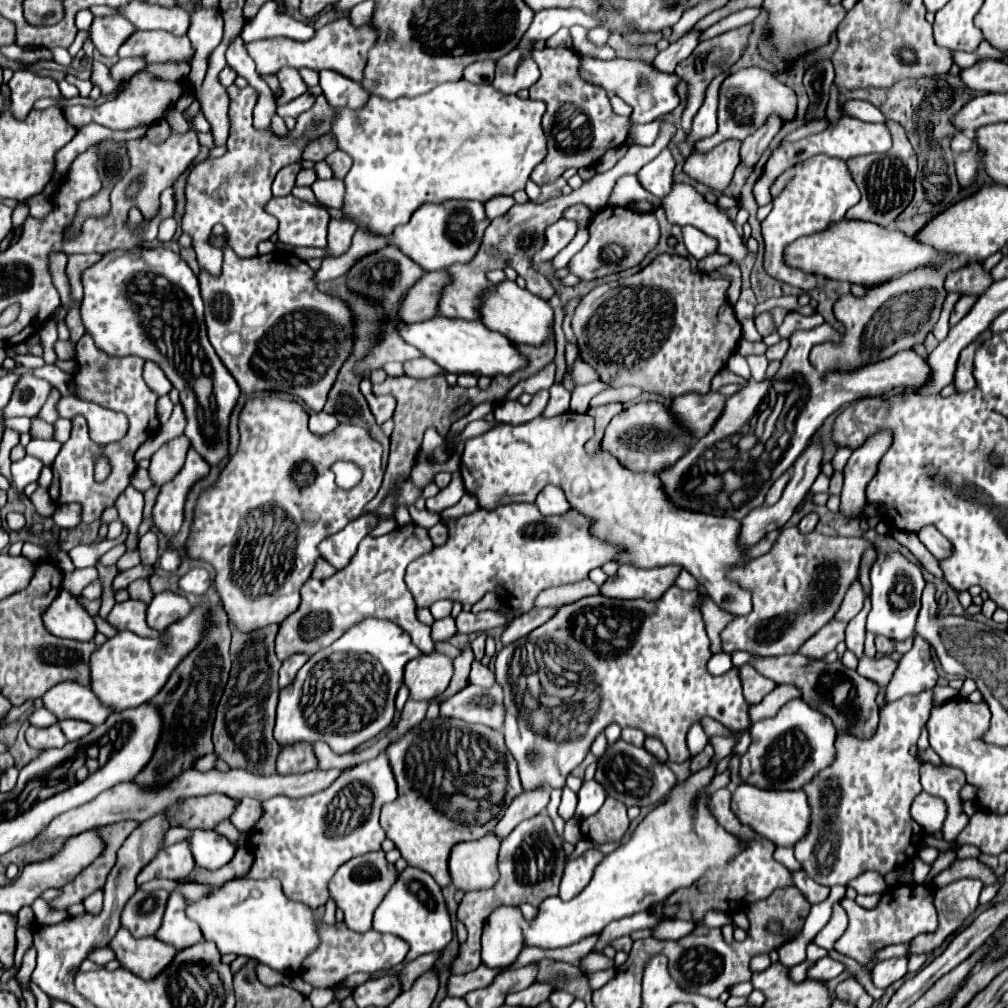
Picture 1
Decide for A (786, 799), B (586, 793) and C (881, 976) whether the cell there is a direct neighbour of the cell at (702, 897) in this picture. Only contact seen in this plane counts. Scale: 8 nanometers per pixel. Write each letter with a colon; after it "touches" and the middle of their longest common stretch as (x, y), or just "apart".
A: touches (748, 825)
B: apart
C: apart

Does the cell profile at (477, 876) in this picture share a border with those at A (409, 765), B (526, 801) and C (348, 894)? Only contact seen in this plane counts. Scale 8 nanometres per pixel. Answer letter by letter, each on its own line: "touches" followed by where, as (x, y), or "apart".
A: touches (451, 850)
B: touches (495, 836)
C: apart

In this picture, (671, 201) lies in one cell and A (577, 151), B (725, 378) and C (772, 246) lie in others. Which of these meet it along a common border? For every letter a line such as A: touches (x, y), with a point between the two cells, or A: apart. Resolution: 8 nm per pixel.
A: apart
B: apart
C: apart

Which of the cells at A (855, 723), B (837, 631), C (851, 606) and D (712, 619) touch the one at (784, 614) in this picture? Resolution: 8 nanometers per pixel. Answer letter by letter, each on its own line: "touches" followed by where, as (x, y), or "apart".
A: touches (774, 655)
B: touches (815, 633)
C: touches (843, 596)
D: touches (723, 630)

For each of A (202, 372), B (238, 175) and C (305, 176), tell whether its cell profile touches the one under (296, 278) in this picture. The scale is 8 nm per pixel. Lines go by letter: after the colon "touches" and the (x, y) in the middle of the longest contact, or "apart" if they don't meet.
A: touches (211, 342)
B: touches (221, 265)
C: apart

